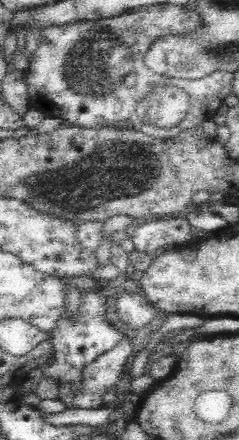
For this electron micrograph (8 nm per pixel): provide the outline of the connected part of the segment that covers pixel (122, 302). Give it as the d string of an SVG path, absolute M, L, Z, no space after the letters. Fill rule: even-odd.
M142 293L120 294L117 301L118 316L129 330L139 329L155 321L157 310L144 298Z

